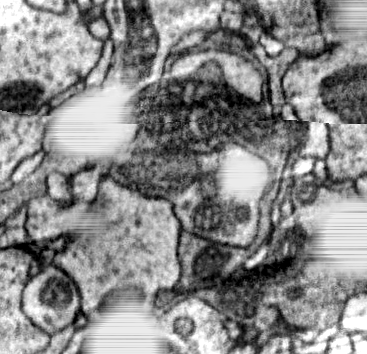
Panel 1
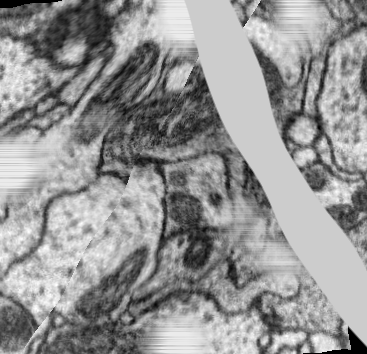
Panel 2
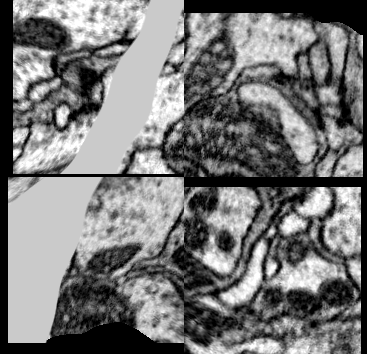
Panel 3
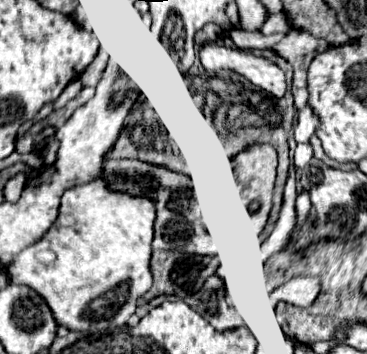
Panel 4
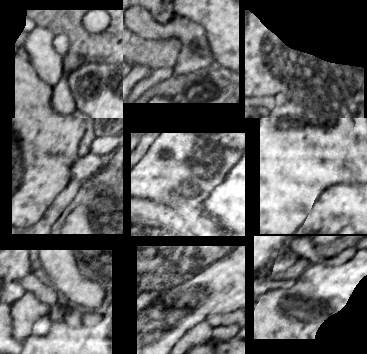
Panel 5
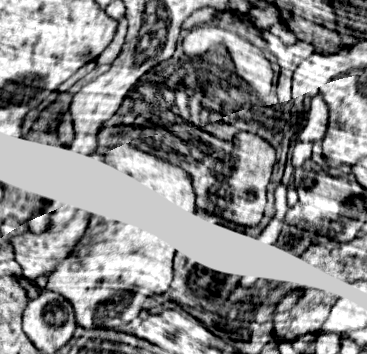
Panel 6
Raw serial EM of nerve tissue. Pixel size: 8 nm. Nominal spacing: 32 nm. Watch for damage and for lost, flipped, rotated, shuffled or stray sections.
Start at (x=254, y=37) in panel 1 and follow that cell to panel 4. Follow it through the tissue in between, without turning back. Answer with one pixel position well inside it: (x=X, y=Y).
(x=278, y=24)

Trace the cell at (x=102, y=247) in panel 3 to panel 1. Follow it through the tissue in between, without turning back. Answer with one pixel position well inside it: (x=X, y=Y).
(x=126, y=251)

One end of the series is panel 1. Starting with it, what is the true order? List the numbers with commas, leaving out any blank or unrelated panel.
1, 6, 3, 4, 5, 2

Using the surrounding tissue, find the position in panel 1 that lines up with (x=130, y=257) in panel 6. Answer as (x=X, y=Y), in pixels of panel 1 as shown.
(x=132, y=252)

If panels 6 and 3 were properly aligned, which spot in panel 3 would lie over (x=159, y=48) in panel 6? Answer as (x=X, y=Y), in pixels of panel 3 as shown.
(x=213, y=83)

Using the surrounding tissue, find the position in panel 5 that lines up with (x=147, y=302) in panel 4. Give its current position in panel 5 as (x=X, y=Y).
(x=259, y=105)

